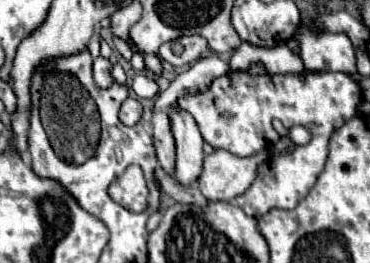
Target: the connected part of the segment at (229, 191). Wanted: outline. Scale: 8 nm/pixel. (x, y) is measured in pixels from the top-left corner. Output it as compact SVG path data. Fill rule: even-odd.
M221 149L205 155L203 173L199 177L199 191L209 201L233 201L243 195L253 179L257 177L257 167L269 159L269 151L257 153L257 157L233 157Z

